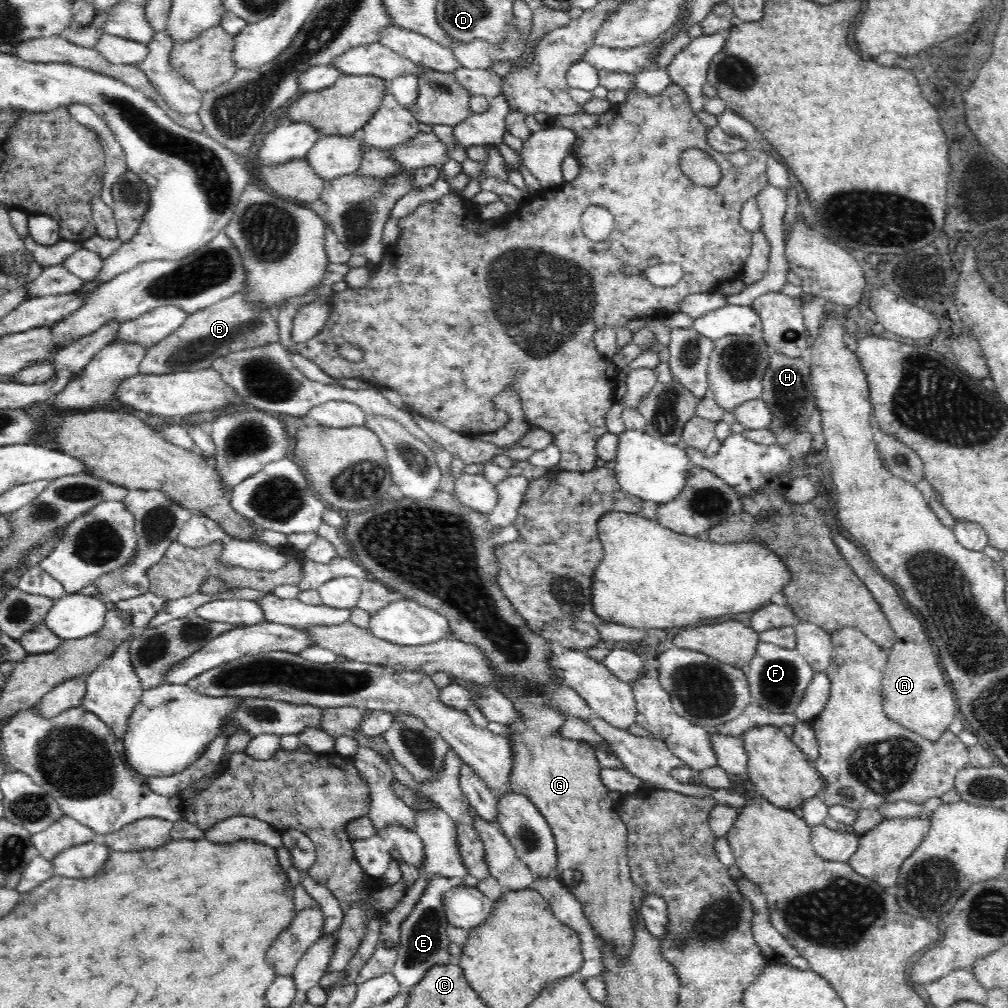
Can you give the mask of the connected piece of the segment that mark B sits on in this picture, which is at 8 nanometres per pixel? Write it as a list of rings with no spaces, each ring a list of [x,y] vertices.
[[[244,291],[216,302],[214,306],[187,316],[164,340],[145,350],[139,366],[140,374],[168,374],[184,369],[210,366],[215,358],[245,350],[252,343],[277,343],[280,340],[277,319],[270,310],[259,310],[245,304]]]

